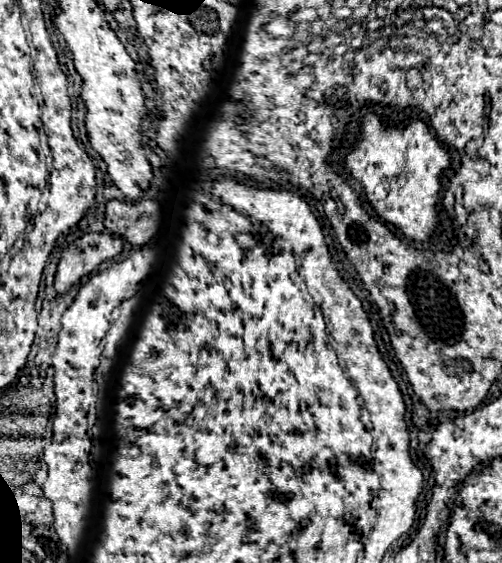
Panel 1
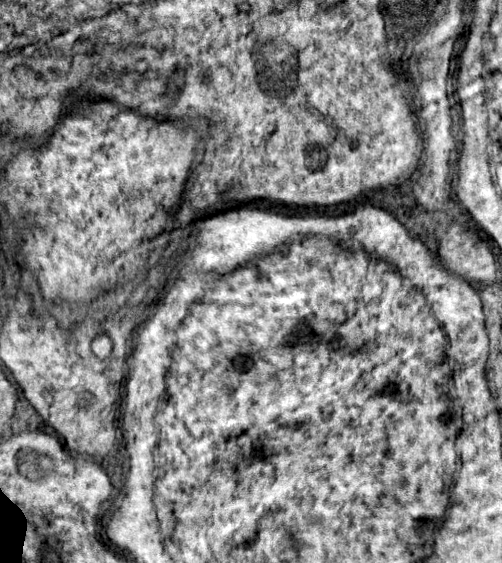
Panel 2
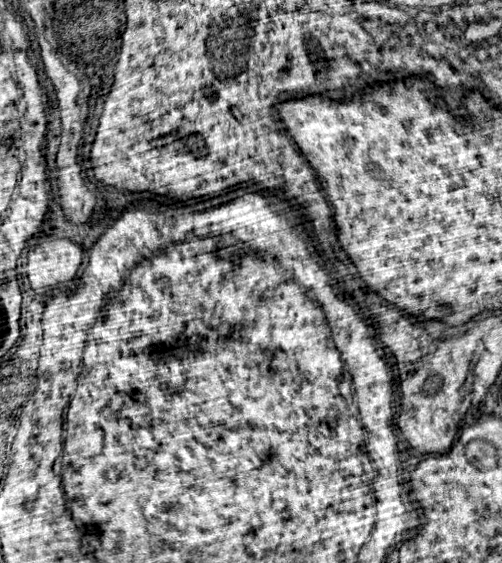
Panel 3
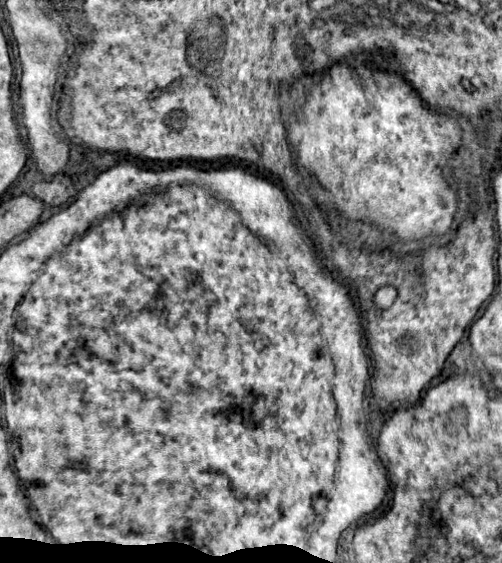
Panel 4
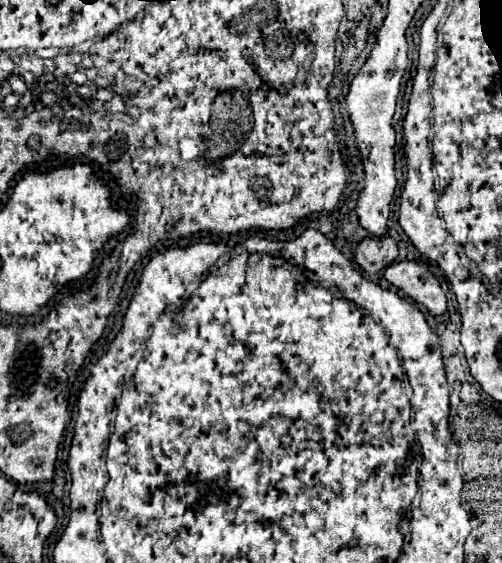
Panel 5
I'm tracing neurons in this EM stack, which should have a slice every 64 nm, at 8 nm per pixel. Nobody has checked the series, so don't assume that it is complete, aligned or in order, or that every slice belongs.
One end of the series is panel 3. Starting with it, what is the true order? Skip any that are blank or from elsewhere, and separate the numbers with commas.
3, 2, 4, 5, 1

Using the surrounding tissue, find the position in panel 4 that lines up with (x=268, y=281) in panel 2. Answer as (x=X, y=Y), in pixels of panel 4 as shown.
(x=225, y=238)

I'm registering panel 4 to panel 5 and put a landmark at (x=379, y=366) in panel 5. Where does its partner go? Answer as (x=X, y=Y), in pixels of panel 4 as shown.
(x=48, y=290)

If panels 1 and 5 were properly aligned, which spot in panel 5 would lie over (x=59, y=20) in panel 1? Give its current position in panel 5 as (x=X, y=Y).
(x=399, y=63)

